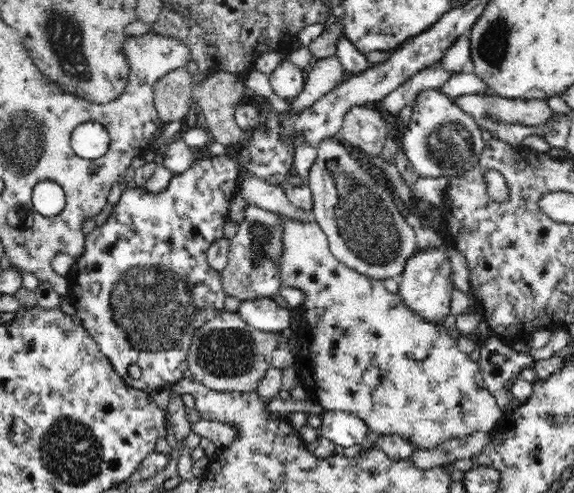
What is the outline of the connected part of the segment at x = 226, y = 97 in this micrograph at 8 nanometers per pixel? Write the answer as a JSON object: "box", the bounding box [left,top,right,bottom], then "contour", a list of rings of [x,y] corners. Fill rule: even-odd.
{"box":[192,70,249,145],"contour":[[[226,70],[208,75],[204,81],[198,82],[193,87],[192,99],[198,103],[200,111],[204,113],[209,135],[220,145],[234,145],[235,142],[242,142],[249,133],[248,130],[242,130],[234,120],[234,107],[247,98],[244,89],[246,89],[244,80]]]}

